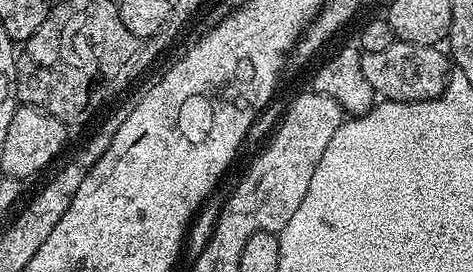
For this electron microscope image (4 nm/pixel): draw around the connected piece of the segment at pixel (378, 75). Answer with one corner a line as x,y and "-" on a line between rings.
397,39
381,52
363,52
360,64
366,81
375,89
377,96
394,103
417,103
443,94
450,74
449,58
441,48
418,46

